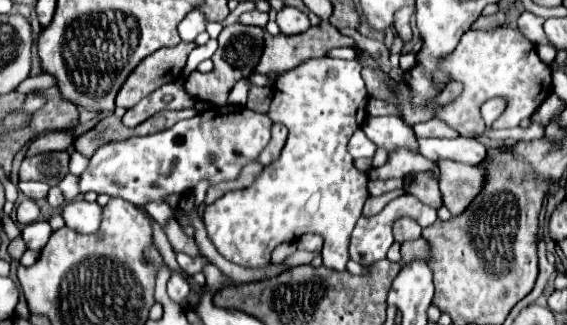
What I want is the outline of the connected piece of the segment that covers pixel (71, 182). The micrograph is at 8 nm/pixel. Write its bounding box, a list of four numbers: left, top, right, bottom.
[58,175,80,201]

